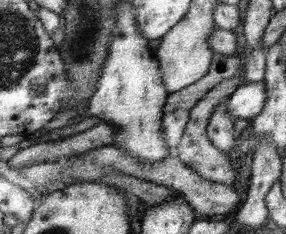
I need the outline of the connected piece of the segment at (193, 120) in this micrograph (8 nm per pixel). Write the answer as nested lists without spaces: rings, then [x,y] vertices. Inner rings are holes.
[[[243,70],[233,78],[222,81],[219,85],[216,85],[213,89],[210,89],[205,97],[202,97],[190,110],[189,119],[184,127],[183,136],[179,141],[175,153],[179,161],[187,167],[193,169],[201,178],[211,181],[213,183],[219,183],[223,185],[233,186],[235,185],[235,171],[232,168],[230,157],[221,153],[219,149],[213,146],[213,143],[209,141],[209,137],[206,135],[206,127],[213,113],[214,107],[225,98],[228,98],[239,86],[242,86],[246,82],[244,78]]]

